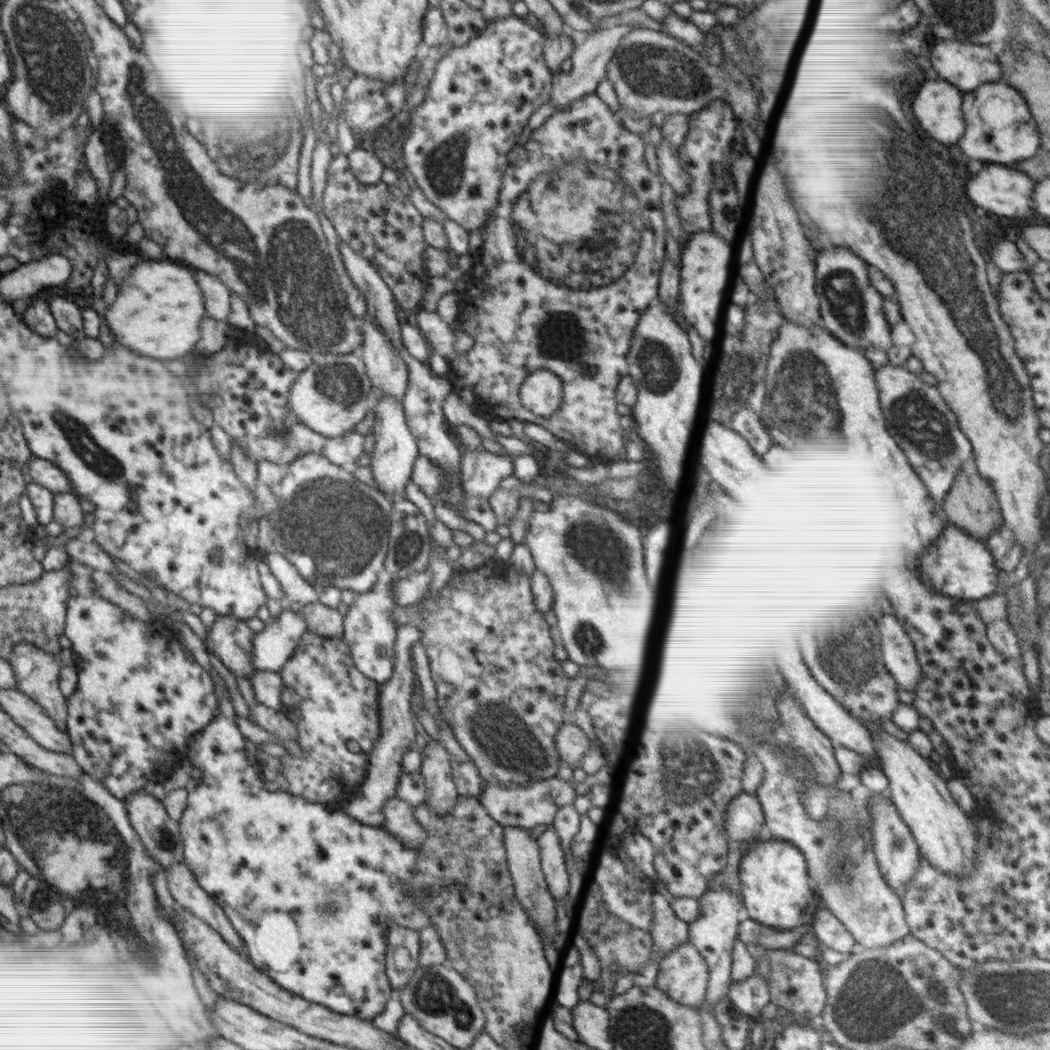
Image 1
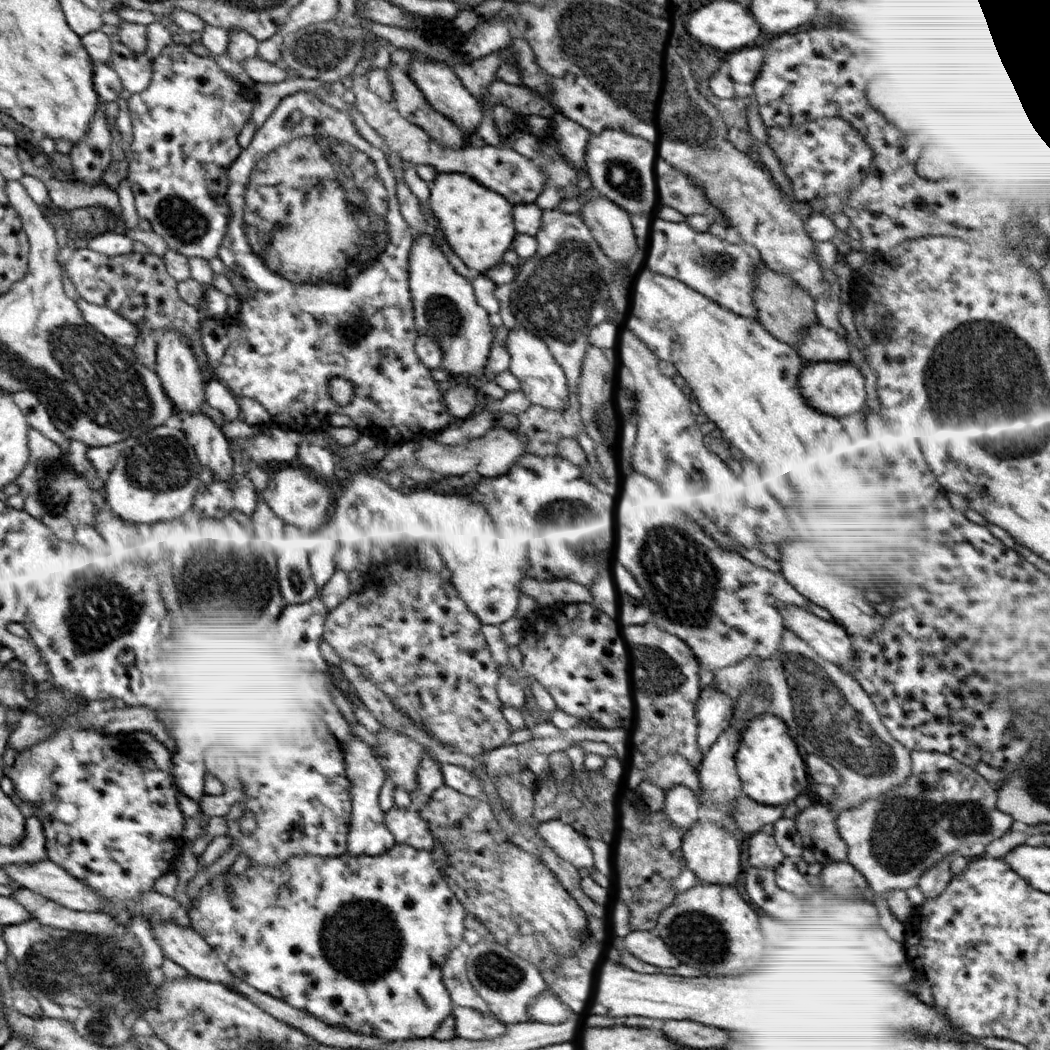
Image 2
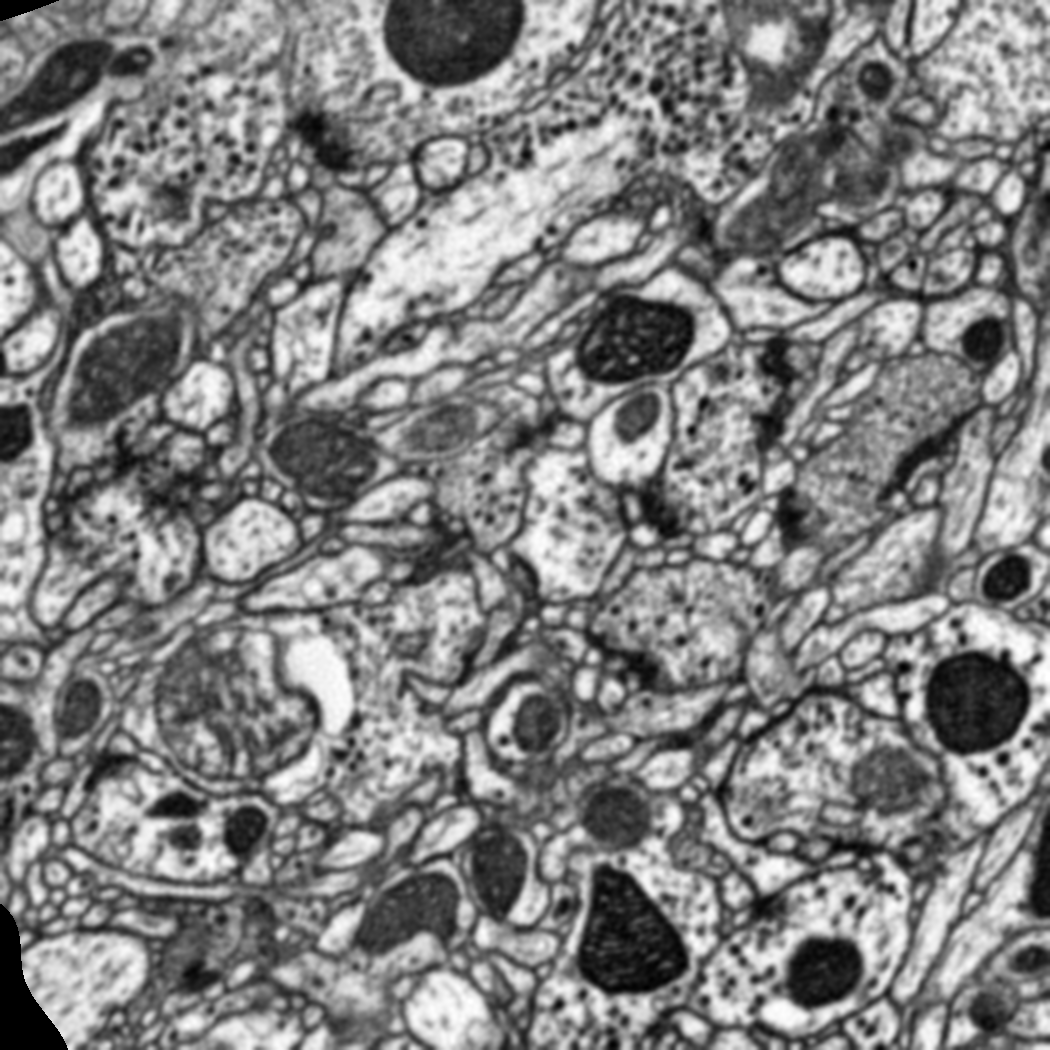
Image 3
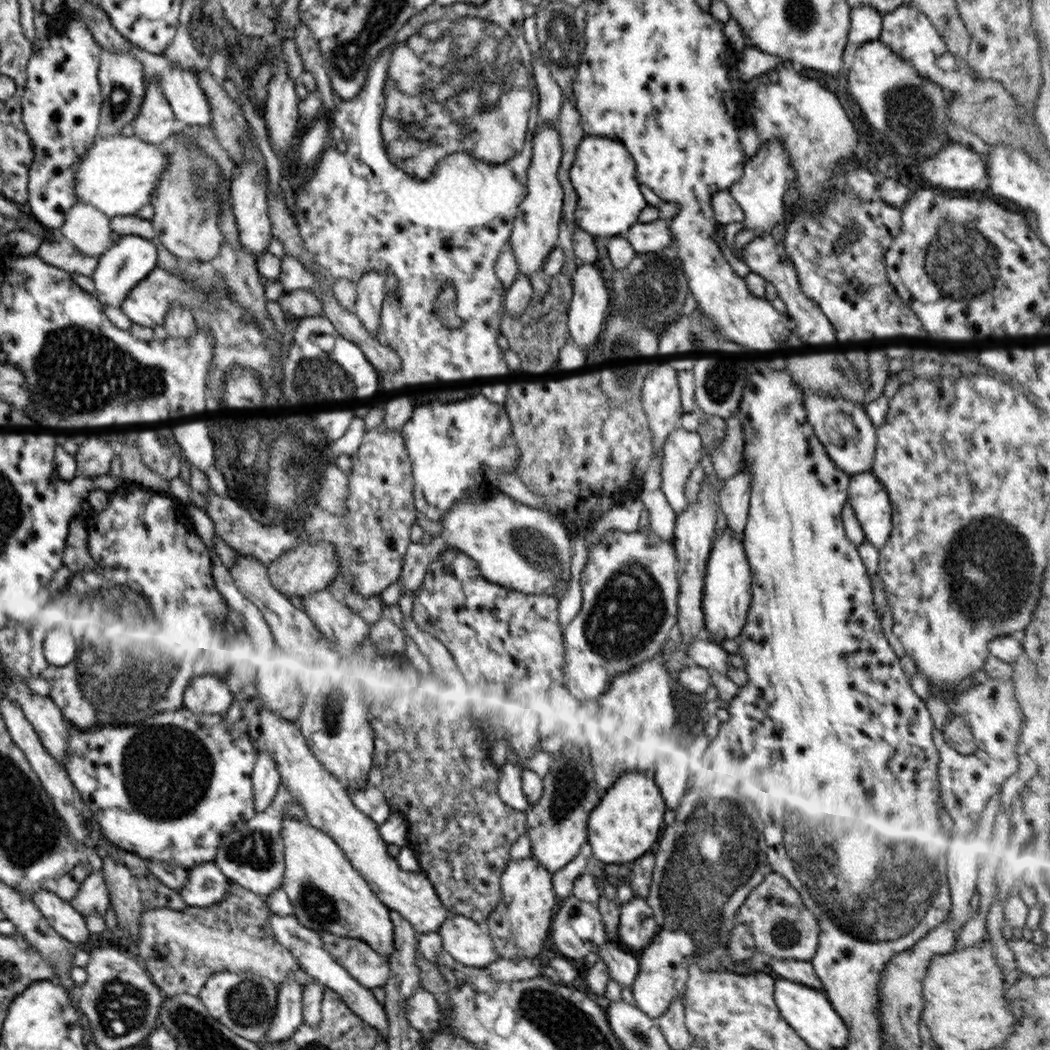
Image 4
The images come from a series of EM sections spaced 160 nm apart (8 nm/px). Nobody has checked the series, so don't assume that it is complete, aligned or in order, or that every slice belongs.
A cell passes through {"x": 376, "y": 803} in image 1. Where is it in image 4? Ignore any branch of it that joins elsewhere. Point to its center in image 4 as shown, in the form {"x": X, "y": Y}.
{"x": 208, "y": 695}

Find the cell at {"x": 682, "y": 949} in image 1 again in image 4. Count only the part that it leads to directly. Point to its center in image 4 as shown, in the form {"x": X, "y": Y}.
{"x": 558, "y": 825}

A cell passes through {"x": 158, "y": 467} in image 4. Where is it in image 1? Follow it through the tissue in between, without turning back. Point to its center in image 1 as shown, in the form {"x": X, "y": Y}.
{"x": 272, "y": 648}

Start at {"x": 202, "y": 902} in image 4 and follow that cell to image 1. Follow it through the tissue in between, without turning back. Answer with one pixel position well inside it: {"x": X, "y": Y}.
{"x": 409, "y": 1030}

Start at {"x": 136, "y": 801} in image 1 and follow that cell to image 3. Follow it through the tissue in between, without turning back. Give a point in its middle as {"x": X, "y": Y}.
{"x": 1006, "y": 839}

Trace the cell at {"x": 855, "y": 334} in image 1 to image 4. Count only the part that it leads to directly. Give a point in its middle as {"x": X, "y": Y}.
{"x": 760, "y": 193}

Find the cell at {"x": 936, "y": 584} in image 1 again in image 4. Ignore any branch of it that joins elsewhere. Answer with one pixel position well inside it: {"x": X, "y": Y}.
{"x": 867, "y": 495}

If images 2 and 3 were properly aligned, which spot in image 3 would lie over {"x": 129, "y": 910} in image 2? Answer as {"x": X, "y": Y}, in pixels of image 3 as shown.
{"x": 938, "y": 927}

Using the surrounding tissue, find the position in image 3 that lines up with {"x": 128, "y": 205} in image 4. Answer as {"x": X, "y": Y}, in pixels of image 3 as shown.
{"x": 455, "y": 968}

